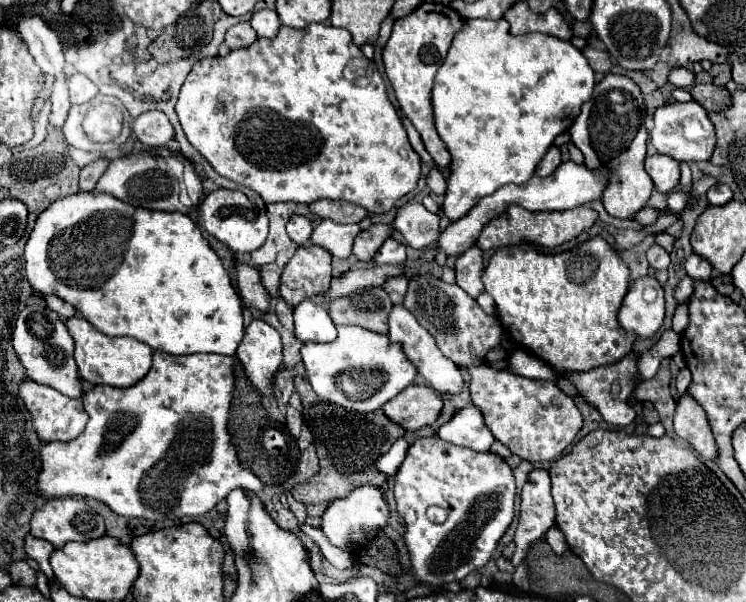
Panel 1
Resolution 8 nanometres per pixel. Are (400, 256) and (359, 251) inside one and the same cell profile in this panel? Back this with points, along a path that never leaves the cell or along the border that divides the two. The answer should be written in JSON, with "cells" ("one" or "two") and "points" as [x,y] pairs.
{"cells":"two","points":[[373,262],[374,255],[376,255],[378,249],[380,249],[380,247],[384,244],[384,241],[386,241],[386,239],[389,239],[392,236]]}

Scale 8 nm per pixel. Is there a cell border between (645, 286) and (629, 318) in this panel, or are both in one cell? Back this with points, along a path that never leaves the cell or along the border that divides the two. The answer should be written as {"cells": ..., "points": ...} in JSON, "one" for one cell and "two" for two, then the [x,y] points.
{"cells":"one","points":[[640,288]]}

